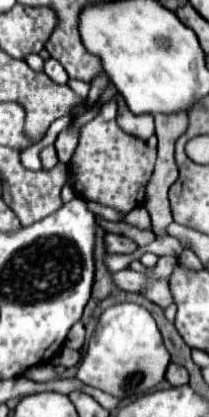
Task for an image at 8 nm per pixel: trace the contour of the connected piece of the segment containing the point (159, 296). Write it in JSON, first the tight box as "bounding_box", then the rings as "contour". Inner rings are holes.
{"bounding_box":[142,280,172,308],"contour":[[[158,280],[158,282],[150,284],[146,290],[142,290],[142,294],[162,308],[172,304],[172,294],[170,294],[170,288],[168,288],[168,280]]]}

